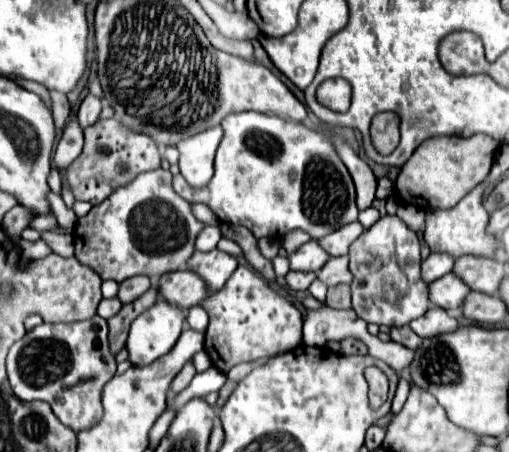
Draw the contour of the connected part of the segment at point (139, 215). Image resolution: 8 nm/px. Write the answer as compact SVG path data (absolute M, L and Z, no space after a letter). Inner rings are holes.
M157 168L139 174L135 180L131 180L125 186L119 186L107 200L93 206L91 212L83 218L79 218L73 238L75 238L75 258L95 270L103 280L115 280L123 282L131 276L145 274L149 278L163 276L167 272L185 270L187 260L195 252L195 240L199 232L203 230L203 222L199 222L193 212L191 204L183 200L175 190L171 188L171 172Z

